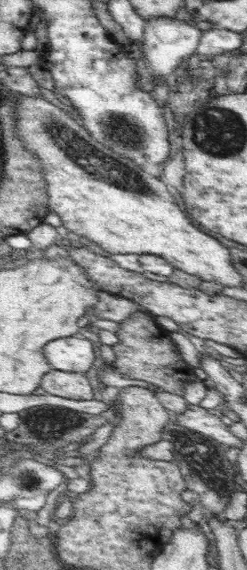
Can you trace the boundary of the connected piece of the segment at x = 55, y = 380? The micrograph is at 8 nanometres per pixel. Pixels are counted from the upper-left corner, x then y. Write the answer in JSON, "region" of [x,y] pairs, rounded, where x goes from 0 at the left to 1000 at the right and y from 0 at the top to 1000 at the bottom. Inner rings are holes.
{"region":[[[211,647],[178,656],[166,679],[194,691],[267,700],[381,700],[356,663],[332,654]]]}

